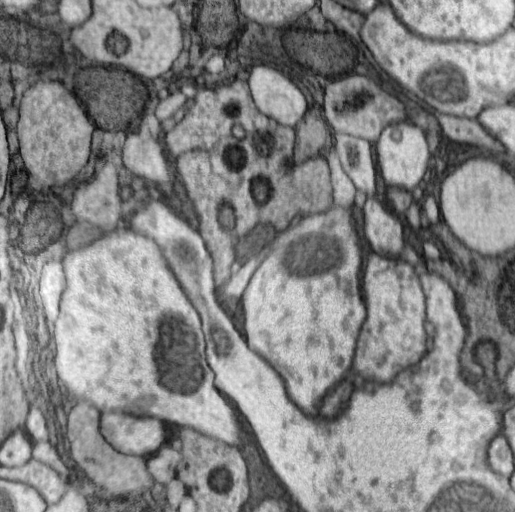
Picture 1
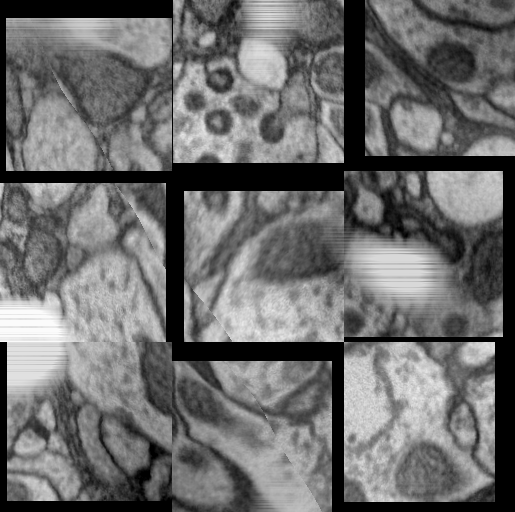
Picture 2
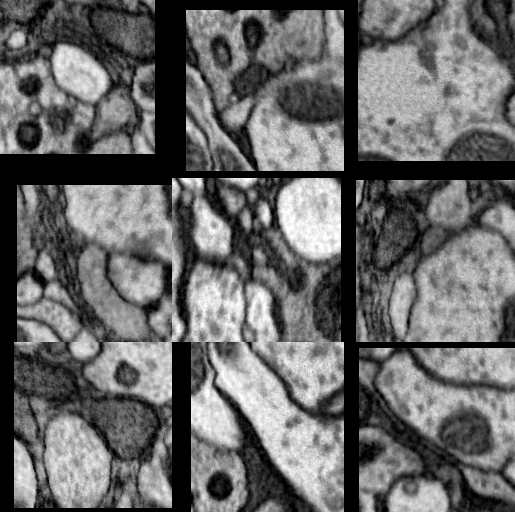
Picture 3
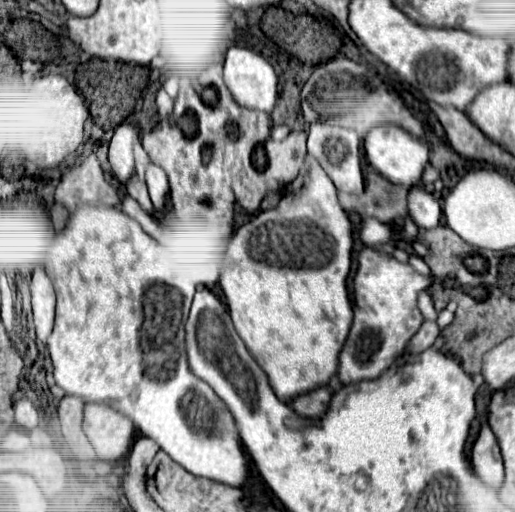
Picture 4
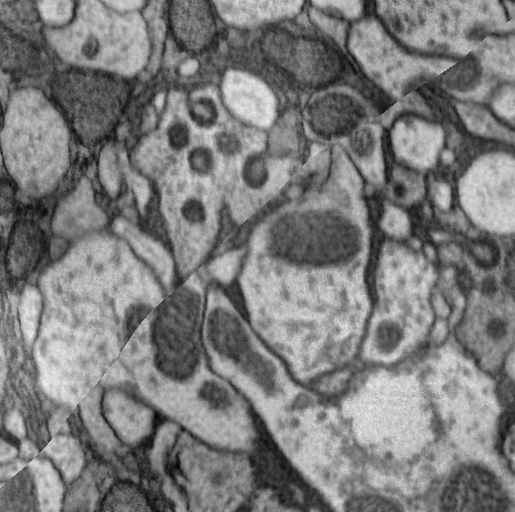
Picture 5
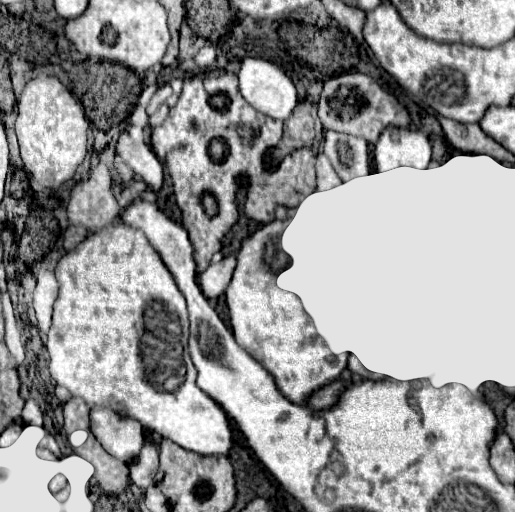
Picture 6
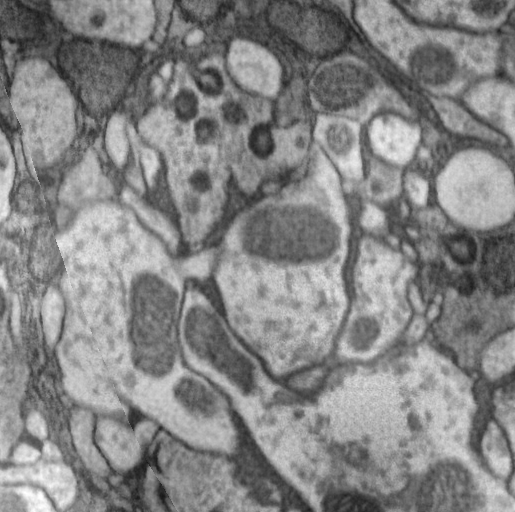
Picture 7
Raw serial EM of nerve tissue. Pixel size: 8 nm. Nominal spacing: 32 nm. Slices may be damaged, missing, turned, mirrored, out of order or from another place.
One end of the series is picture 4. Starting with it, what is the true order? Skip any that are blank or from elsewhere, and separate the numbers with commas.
4, 7, 5, 2, 6, 3, 1

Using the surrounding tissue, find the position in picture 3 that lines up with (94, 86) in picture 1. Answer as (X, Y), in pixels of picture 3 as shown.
(110, 417)

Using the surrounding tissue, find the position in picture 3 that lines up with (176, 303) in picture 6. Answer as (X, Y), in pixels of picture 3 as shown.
(197, 135)

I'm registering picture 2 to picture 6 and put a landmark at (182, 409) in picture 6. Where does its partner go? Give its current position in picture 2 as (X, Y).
(175, 460)

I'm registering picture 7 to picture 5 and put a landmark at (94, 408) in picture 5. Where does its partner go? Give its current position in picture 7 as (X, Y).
(87, 437)

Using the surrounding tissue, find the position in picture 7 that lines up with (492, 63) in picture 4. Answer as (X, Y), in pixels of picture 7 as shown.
(483, 58)

